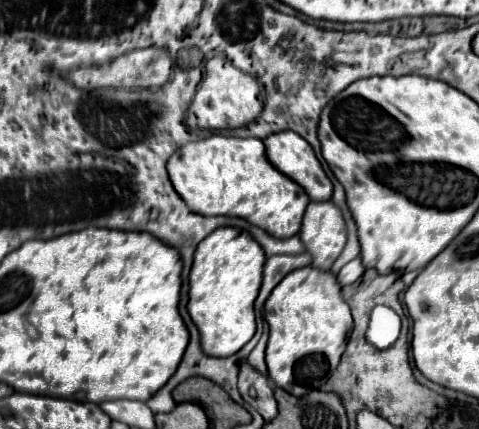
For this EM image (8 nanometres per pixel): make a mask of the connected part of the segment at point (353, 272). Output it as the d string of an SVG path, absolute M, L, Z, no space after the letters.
M354 258L352 262L348 262L342 270L340 270L340 274L338 274L338 282L340 282L340 286L346 286L346 284L352 284L352 282L356 282L362 274L364 274L364 264L362 264L362 260L360 258Z

